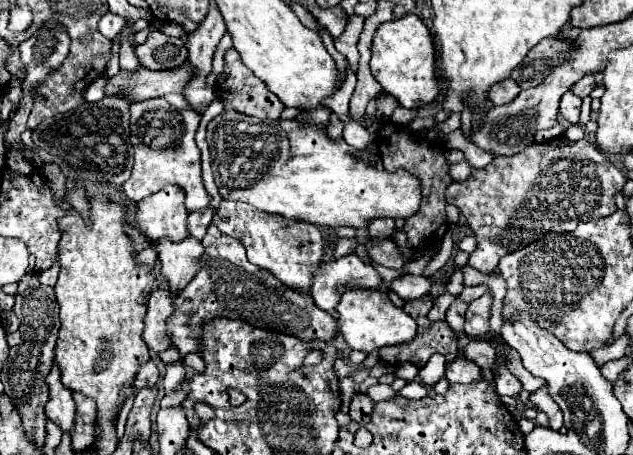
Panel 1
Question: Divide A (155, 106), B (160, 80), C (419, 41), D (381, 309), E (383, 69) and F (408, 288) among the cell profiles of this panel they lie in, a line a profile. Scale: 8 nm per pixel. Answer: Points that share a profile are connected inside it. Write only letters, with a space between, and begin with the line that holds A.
A
B
C E
D
F

